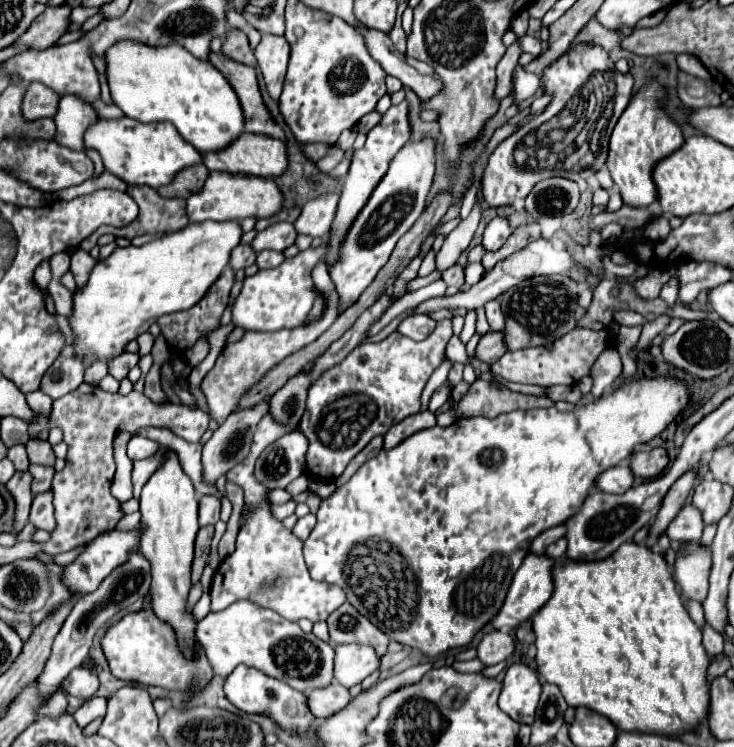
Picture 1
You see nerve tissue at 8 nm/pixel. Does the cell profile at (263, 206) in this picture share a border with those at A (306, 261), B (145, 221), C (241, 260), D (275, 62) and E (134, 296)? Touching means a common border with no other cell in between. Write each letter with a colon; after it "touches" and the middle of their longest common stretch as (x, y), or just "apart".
A: apart
B: touches (186, 211)
C: apart
D: apart
E: touches (214, 220)

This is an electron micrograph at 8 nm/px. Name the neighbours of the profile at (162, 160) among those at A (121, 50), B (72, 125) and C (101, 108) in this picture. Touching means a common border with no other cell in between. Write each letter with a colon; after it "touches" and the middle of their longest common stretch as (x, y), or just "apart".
A: touches (174, 128)
B: touches (86, 131)
C: touches (112, 118)

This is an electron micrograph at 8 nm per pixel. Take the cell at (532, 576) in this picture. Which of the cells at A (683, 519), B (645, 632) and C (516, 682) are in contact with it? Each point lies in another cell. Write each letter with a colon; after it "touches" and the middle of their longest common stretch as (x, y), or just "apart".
A: apart
B: touches (550, 595)
C: apart

